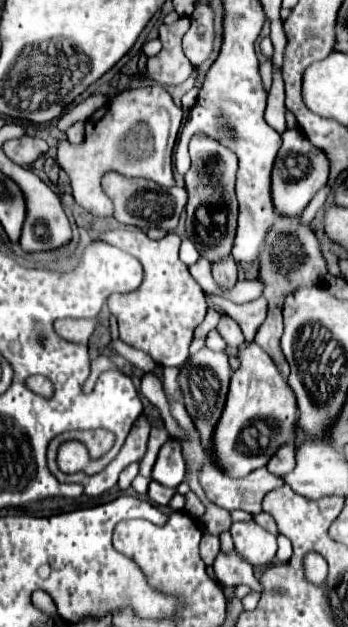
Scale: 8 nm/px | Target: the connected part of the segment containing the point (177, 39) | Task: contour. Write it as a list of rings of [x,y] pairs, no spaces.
[[[180,17],[172,25],[162,25],[160,27],[162,51],[154,57],[148,57],[146,71],[138,73],[138,77],[152,79],[164,87],[182,85],[194,73],[192,63],[186,59],[182,51],[182,37],[188,29],[190,29],[188,17]]]

